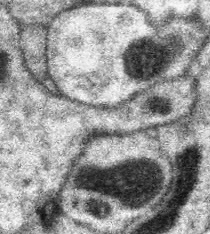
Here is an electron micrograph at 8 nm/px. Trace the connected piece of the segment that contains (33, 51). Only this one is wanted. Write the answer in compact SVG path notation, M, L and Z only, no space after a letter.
M27 25L21 29L21 50L26 67L32 76L43 83L48 77L47 29L39 25Z

